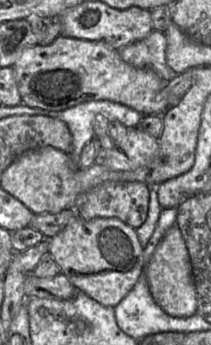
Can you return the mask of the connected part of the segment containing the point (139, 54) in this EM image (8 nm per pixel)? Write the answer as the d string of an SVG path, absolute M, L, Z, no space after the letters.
M153 30L147 37L119 49L119 55L126 63L137 68L154 70L165 82L178 74L166 61L167 39L163 32Z

